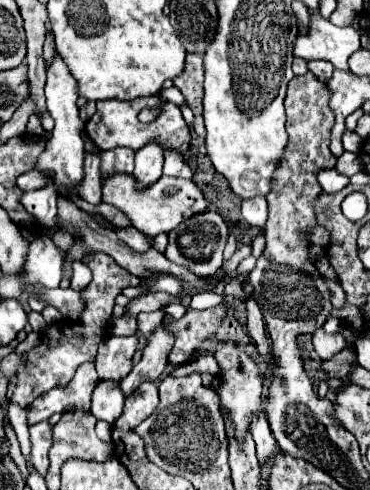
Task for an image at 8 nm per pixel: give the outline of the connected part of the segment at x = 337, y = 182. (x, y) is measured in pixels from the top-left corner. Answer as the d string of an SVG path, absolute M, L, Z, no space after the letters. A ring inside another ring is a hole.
M333 167L333 169L319 169L317 181L319 181L319 185L321 185L321 189L325 193L337 193L337 191L341 191L349 183L349 177L347 175L341 175Z

